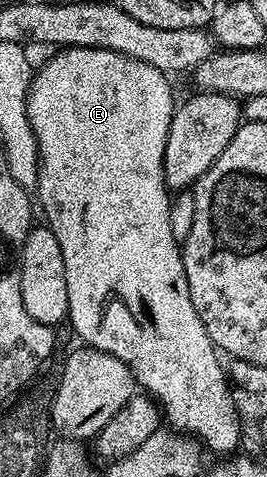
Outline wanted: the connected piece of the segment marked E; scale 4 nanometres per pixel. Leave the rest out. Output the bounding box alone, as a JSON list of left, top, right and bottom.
[26,47,240,452]

